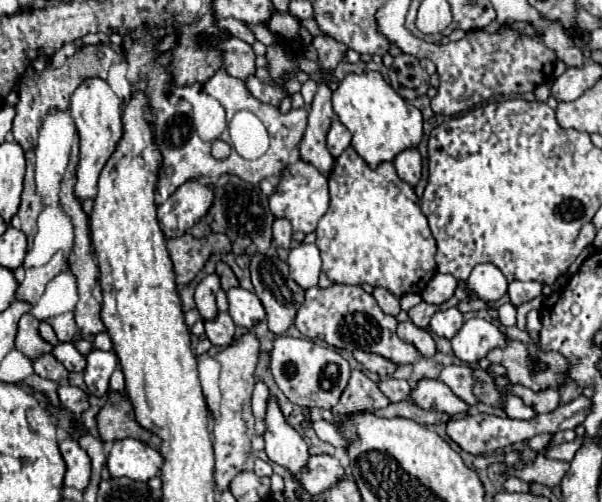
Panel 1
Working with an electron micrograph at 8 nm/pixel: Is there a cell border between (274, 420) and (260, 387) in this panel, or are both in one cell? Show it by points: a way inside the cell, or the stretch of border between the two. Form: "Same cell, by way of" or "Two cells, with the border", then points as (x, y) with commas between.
Two cells, with the border (262, 435), (264, 434), (264, 429), (266, 428), (264, 423), (264, 413), (266, 412), (267, 398), (270, 395)

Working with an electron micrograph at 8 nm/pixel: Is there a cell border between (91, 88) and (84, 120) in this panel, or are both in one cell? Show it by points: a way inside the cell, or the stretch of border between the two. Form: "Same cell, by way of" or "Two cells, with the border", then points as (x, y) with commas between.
Same cell, by way of (92, 105)

